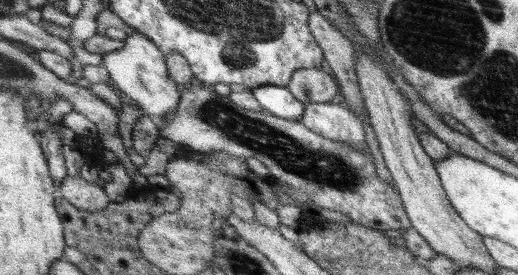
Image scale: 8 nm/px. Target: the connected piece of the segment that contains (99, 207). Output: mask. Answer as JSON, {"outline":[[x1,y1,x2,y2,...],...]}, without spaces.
{"outline":[[80,175,77,178,68,176,63,186,60,187,59,194,76,204,76,207,88,211,102,211,113,202,105,192,103,184,88,182]]}

